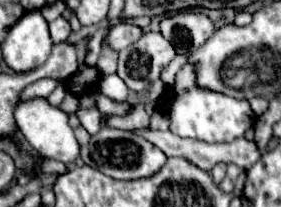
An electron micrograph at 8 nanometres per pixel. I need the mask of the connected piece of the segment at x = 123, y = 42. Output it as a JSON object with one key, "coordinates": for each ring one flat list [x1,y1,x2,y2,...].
{"coordinates":[[115,25,109,29,109,35,105,37,105,45,111,47,113,51,121,51,129,47,133,41,141,37,141,29,133,25]]}

